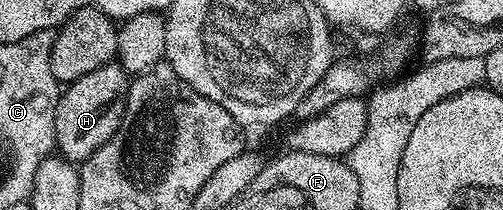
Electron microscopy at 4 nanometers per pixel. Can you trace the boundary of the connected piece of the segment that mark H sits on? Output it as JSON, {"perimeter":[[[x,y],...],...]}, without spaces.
{"perimeter":[[[110,62],[72,81],[61,93],[56,106],[55,144],[62,159],[82,164],[117,133],[125,112],[129,74],[120,63]]]}

